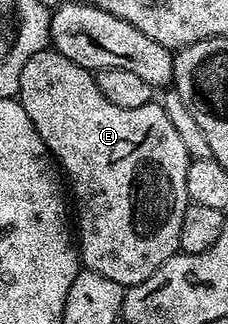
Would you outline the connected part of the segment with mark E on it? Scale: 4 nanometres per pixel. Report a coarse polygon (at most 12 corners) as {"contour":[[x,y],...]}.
{"contour":[[55,50],[18,99],[76,187],[81,265],[180,252],[190,157],[163,107]]}

